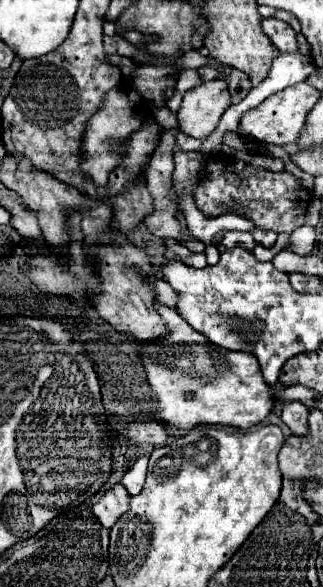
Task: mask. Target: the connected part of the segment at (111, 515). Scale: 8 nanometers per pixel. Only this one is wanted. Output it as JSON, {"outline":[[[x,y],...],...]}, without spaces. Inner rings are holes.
{"outline":[[[119,482],[115,484],[113,488],[105,490],[97,502],[93,502],[93,514],[99,518],[99,522],[105,526],[105,528],[111,528],[119,516],[123,512],[127,512],[129,506],[127,506],[127,490],[125,486]]]}

